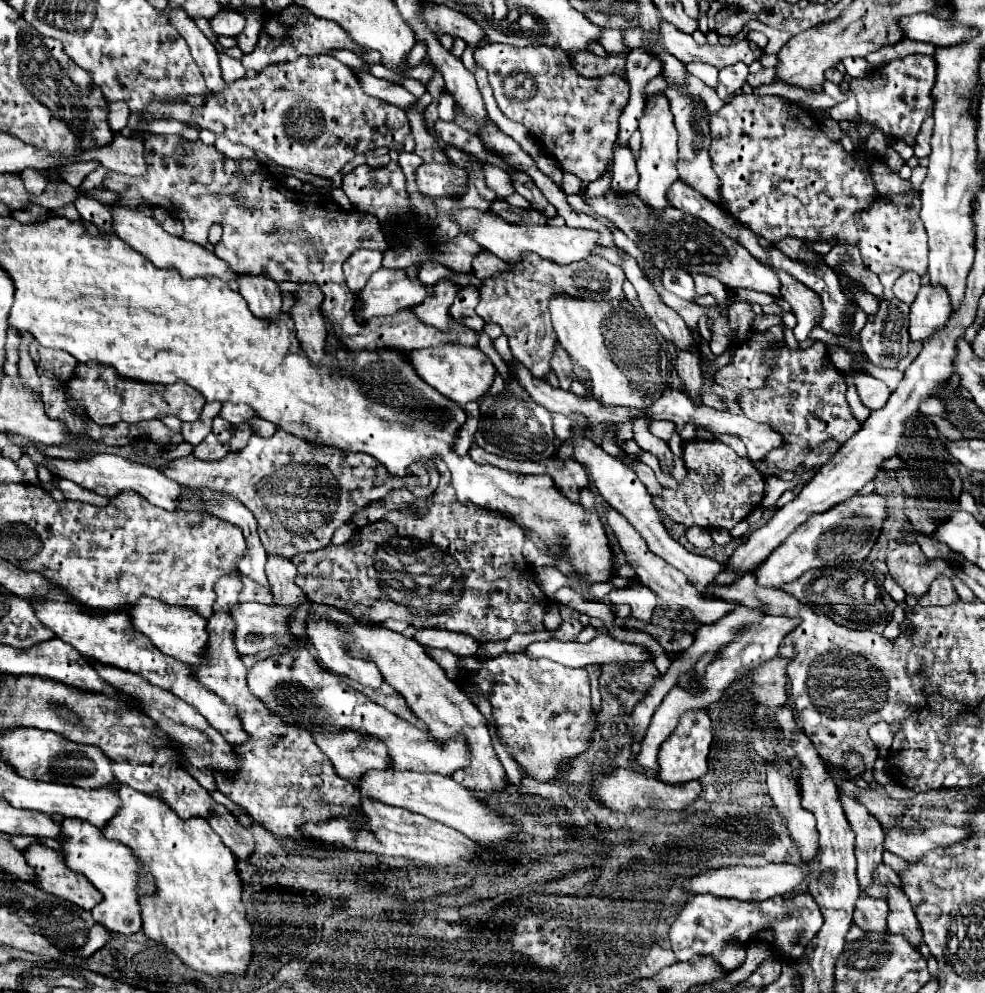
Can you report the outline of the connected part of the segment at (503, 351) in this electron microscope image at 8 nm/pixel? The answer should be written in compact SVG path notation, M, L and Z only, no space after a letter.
M501 335L501 337L493 339L493 347L495 347L495 351L501 355L501 359L503 359L503 361L511 361L511 359L513 359L513 355L511 355L511 349L509 349L509 343L507 343L507 337L505 337L505 335Z

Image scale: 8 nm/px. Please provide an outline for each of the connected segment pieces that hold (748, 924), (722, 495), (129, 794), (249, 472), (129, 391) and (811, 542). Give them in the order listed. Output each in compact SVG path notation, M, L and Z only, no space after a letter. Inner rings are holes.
M809 891L795 893L793 897L771 897L765 901L737 901L725 897L693 895L685 901L677 919L671 923L671 949L679 961L689 961L691 957L707 955L717 961L725 971L737 969L747 957L747 945L753 941L769 943L781 951L785 961L801 959L805 945L817 935L823 925L821 911Z
M691 441L683 447L683 459L687 477L683 483L679 483L677 499L663 499L663 491L653 495L653 505L657 507L657 511L671 517L675 523L681 523L685 527L697 525L703 529L733 529L761 505L765 487L763 473L757 471L749 459L739 457L725 443Z
M121 785L121 813L101 833L109 839L115 839L129 849L133 849L149 873L155 877L157 895L155 897L143 897L141 899L141 917L143 917L143 933L157 943L163 943L167 949L171 949L189 969L207 973L207 975L245 975L247 967L253 957L253 927L247 921L247 911L241 901L241 887L243 881L235 867L235 857L229 851L229 847L221 841L221 837L211 829L207 821L201 819L189 819L181 821L165 801L159 801L159 797L139 793L135 789L129 789L127 785Z
M277 429L269 439L253 435L243 451L227 453L221 461L201 461L187 455L173 459L169 465L155 467L165 477L187 487L203 485L241 499L259 521L265 551L285 553L285 557L327 547L335 529L349 523L349 517L353 517L357 509L363 509L375 499L383 499L393 487L401 487L411 481L413 485L429 483L425 469L417 469L417 477L401 479L387 473L387 469L367 453L345 453L333 447L313 447L281 429ZM295 463L303 463L307 467L293 467Z
M97 361L77 365L65 395L83 405L87 417L93 419L97 425L115 425L119 421L139 423L147 419L161 419L163 415L175 415L181 421L197 421L203 405L207 403L205 397L201 397L201 393L187 383L149 385L125 379L111 365L101 365Z
M853 495L841 503L837 503L833 509L827 509L825 513L809 517L805 525L799 525L793 535L789 535L781 547L777 547L767 561L763 561L755 569L757 581L765 587L779 587L783 583L791 583L797 577L801 577L809 569L819 567L835 567L843 563L855 563L863 561L871 547L875 545L875 535L881 535L883 521L889 517L887 501L877 495Z

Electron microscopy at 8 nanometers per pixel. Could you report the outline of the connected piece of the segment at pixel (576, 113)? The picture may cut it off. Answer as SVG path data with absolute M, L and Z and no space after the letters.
M497 43L483 45L475 51L475 61L489 73L501 113L525 125L563 171L589 183L609 169L617 141L617 123L629 99L629 85L621 77L581 77L565 51L547 45L521 49Z

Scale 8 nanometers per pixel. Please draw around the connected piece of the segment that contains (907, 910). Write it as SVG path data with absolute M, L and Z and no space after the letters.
M889 885L887 903L889 903L889 915L887 915L889 933L901 933L913 947L919 947L921 927L903 889L899 889L897 885Z

